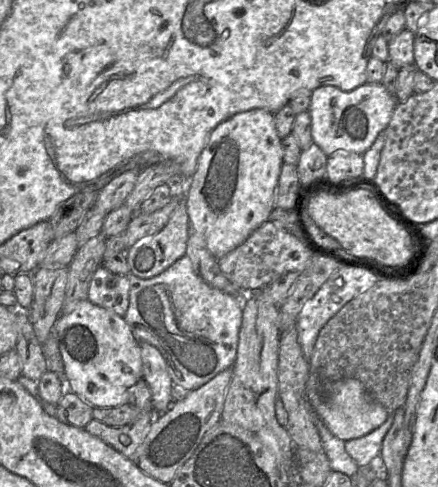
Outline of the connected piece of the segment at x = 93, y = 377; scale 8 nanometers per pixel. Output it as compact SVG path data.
M85 299L70 313L59 316L55 332L68 389L94 408L117 407L129 403L128 389L143 379L143 365L140 343L123 317Z

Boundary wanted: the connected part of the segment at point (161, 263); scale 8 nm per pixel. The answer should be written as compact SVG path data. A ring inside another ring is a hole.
M181 201L158 233L137 241L126 250L130 273L143 279L155 277L186 255L190 220Z

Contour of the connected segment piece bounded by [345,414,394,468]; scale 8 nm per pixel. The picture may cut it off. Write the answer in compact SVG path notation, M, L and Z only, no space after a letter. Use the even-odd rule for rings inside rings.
M393 414L378 428L360 438L345 442L346 452L360 468L375 465L380 459L382 443L393 423Z

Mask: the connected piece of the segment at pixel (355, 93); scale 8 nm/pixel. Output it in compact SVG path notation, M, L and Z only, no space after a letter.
M365 83L351 91L342 91L335 86L320 86L311 92L309 113L311 136L329 156L337 151L355 152L363 155L375 139L386 129L398 101L380 83Z

